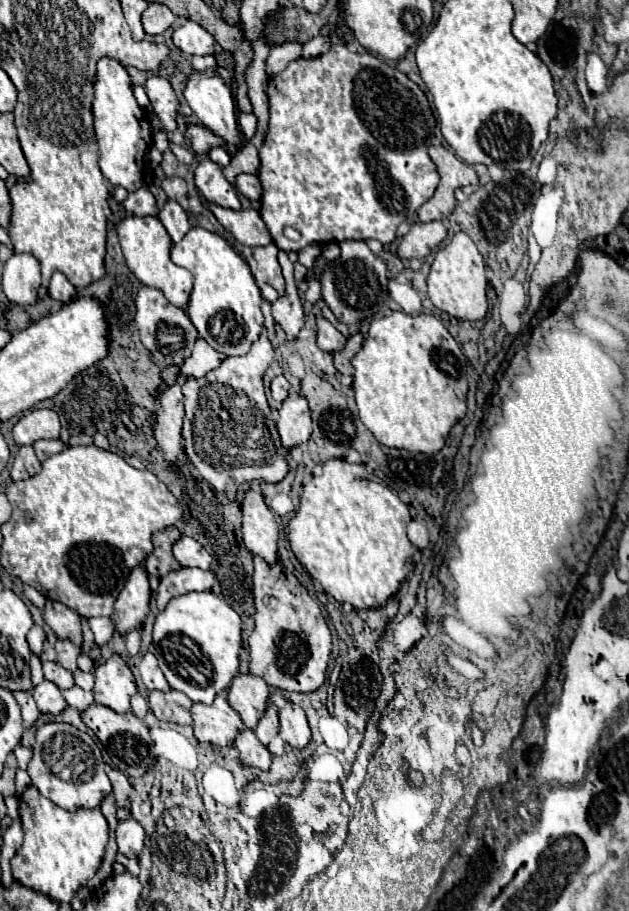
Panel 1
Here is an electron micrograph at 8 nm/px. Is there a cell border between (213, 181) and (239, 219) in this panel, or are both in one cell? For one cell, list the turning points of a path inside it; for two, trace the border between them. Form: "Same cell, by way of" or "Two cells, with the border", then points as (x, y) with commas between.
Two cells, with the border (201, 196), (210, 203), (218, 204), (223, 206), (223, 208), (232, 208), (233, 210), (241, 210), (242, 207), (245, 207), (245, 204)

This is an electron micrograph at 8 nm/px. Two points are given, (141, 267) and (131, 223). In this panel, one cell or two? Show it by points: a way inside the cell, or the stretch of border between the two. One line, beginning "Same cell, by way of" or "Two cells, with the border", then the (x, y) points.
Same cell, by way of (147, 244)

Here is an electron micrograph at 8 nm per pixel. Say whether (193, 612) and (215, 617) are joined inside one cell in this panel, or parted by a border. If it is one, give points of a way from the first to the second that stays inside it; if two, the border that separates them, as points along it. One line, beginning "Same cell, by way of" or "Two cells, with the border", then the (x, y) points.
Same cell, by way of (204, 612)

